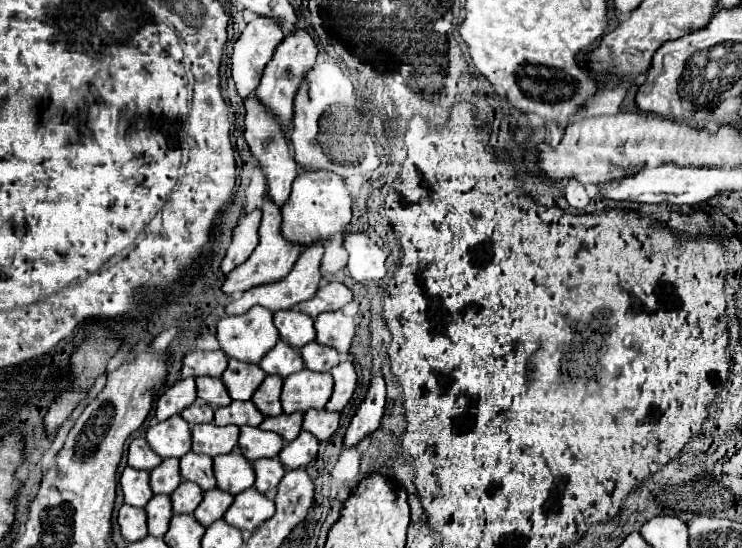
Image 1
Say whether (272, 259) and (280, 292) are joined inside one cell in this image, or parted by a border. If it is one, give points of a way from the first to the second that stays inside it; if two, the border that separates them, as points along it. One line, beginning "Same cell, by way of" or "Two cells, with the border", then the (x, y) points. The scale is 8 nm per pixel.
Two cells, with the border (240, 294), (245, 294), (255, 287), (272, 285), (283, 280), (293, 270), (300, 251)

